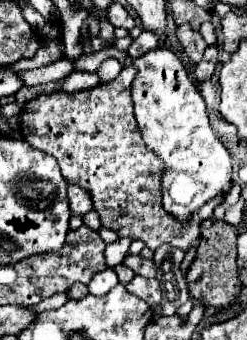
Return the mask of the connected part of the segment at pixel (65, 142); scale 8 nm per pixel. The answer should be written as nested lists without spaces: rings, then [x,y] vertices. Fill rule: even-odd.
[[[122,67],[116,79],[98,83],[86,91],[52,91],[38,95],[22,109],[22,137],[32,147],[54,155],[68,183],[78,183],[90,191],[94,209],[98,211],[104,227],[118,231],[120,237],[140,239],[152,251],[162,243],[188,251],[190,245],[200,241],[200,223],[212,217],[214,207],[222,203],[224,195],[218,195],[206,203],[198,213],[194,213],[190,223],[178,223],[162,211],[162,191],[158,191],[158,183],[162,181],[162,165],[142,143],[142,135],[134,119],[130,97],[130,83],[134,77],[134,67]]]

